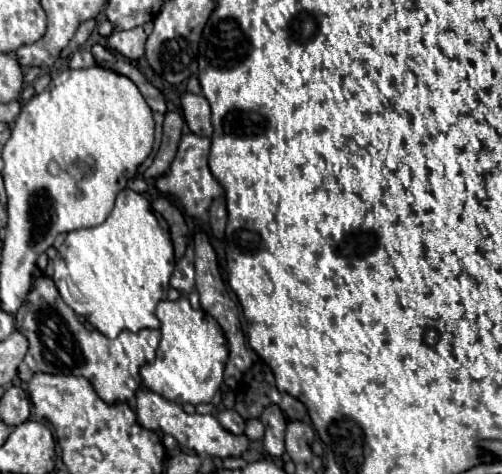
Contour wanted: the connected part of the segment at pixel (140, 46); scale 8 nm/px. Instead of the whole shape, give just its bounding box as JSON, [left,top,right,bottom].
[109,22,153,60]

